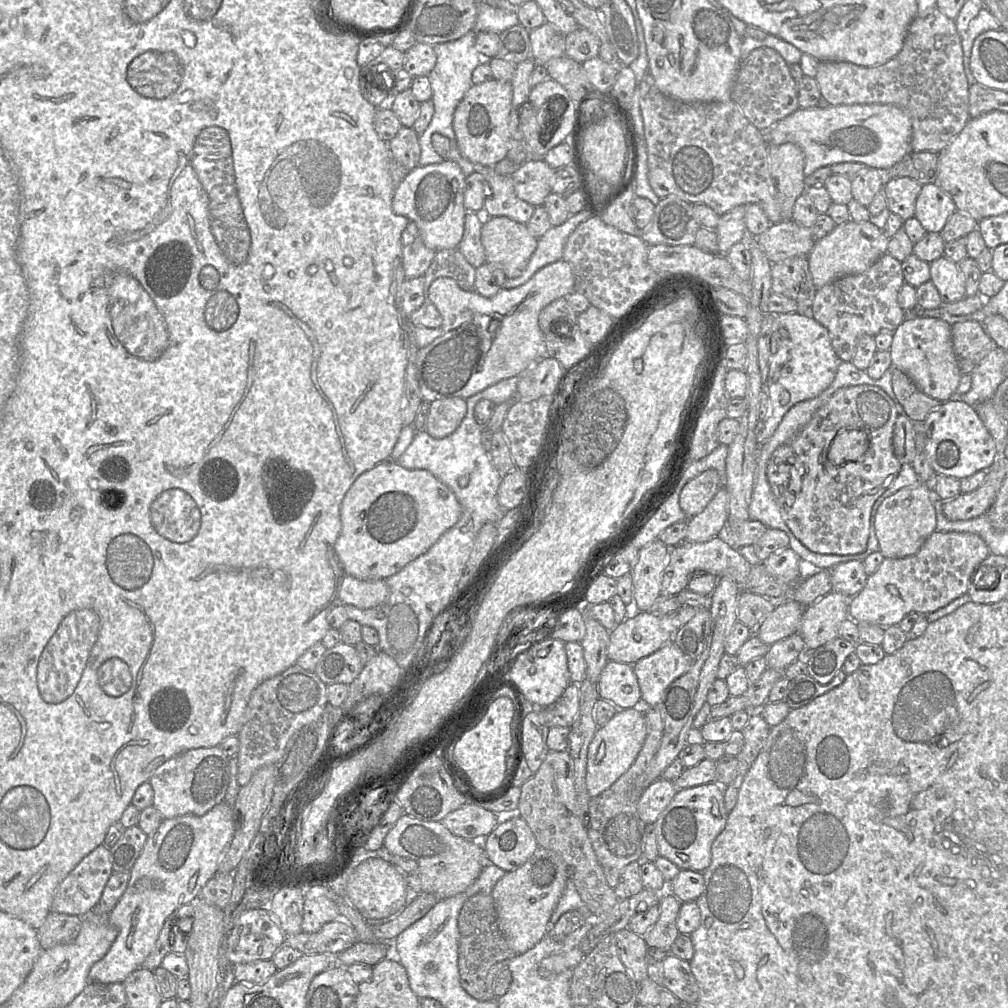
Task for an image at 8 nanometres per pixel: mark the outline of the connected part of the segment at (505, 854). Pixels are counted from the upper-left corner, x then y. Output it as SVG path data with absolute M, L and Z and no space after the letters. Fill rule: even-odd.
M520 816L499 822L494 830L479 842L486 854L486 863L492 863L506 872L514 871L526 863L539 846L529 825Z

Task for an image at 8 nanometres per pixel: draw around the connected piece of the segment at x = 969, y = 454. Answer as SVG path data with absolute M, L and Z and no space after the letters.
M953 397L931 411L924 420L925 449L936 474L959 480L979 470L988 470L998 457L997 446L980 419L976 408Z

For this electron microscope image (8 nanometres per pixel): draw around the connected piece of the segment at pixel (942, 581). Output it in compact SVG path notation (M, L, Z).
M934 531L914 555L883 559L876 571L868 576L863 589L849 600L849 618L857 623L867 622L887 628L899 624L911 612L928 615L967 593L981 562L989 554L987 544L977 534Z

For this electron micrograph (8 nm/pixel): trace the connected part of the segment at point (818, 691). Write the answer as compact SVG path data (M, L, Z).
M841 669L830 683L821 685L808 673L801 675L789 680L786 694L781 701L784 701L791 710L800 708L810 703L816 697L839 686L845 680L846 676L847 675Z

